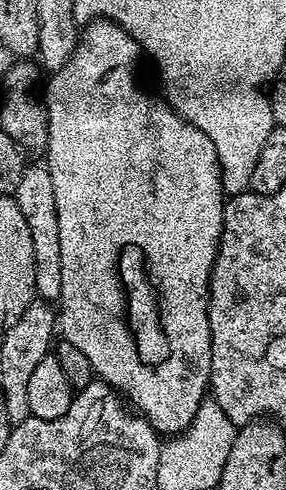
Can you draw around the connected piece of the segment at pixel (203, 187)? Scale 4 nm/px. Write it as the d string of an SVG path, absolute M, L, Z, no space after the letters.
M95 18L80 31L79 41L69 58L69 62L65 62L65 66L61 66L59 72L50 73L49 76L51 81L47 84L47 96L45 95L47 121L49 122L49 142L45 153L45 167L53 178L53 199L57 202L57 230L59 231L59 241L61 242L61 294L57 301L57 328L61 333L62 339L73 342L73 346L77 346L77 350L81 350L81 354L85 354L85 358L89 358L89 366L92 373L103 383L108 384L110 388L114 388L120 396L124 397L126 403L139 415L145 417L155 428L156 432L160 434L178 434L187 429L189 422L193 422L193 414L197 414L200 404L203 403L208 395L211 382L211 335L209 334L207 295L211 292L211 271L213 270L213 262L215 261L217 246L221 238L221 230L223 229L225 193L221 182L221 170L217 162L217 150L213 150L213 142L209 142L209 138L205 138L205 134L201 134L201 130L197 130L197 126L193 126L187 120L182 120L167 105L166 100L158 95L155 95L156 97L150 96L149 93L142 92L139 89L139 84L135 81L135 67L139 64L139 56L141 57L141 49L138 42L120 24L114 24L112 20L106 18Z

